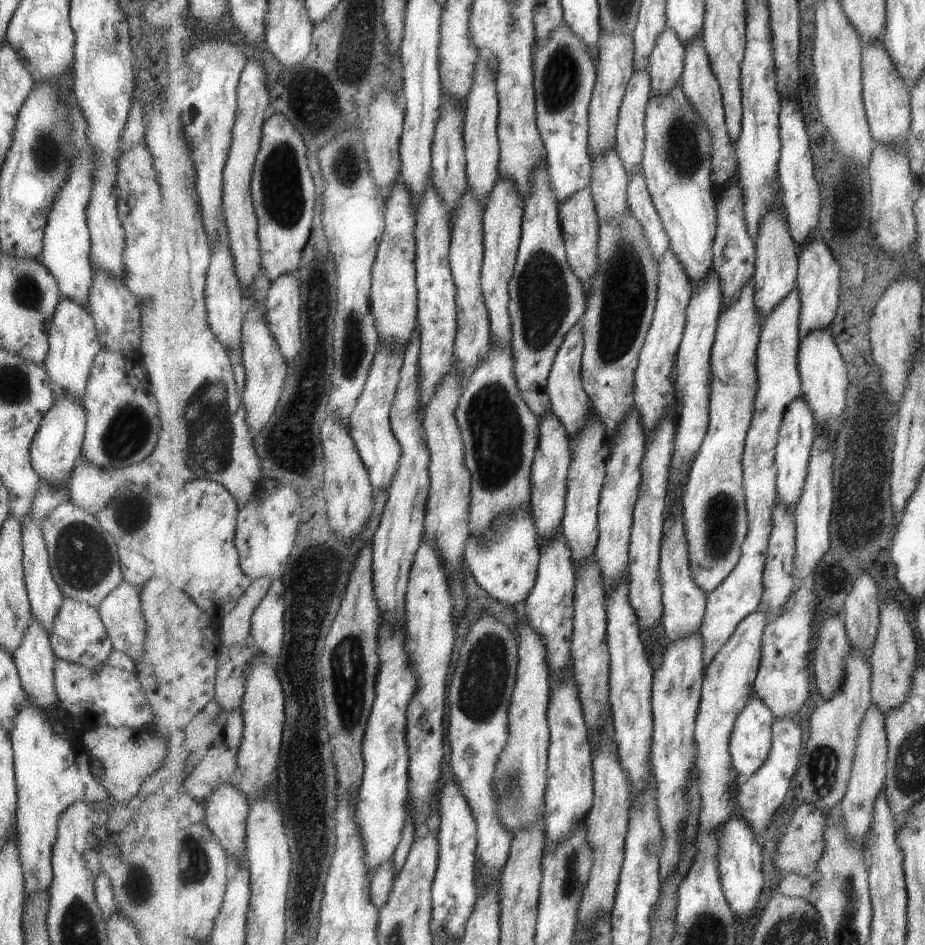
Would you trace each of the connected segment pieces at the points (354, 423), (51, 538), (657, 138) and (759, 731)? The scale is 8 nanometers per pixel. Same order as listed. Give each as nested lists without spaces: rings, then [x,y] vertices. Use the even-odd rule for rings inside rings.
[[[381,343],[368,376],[368,383],[349,422],[352,437],[356,440],[358,451],[368,468],[372,487],[385,492],[391,488],[402,459],[401,443],[393,432],[391,410],[400,386],[400,372],[404,366],[406,350],[407,348],[391,353],[386,345]]]
[[[71,502],[58,504],[42,522],[42,537],[48,552],[51,576],[63,597],[88,604],[96,609],[121,581],[117,547],[88,512]]]
[[[680,81],[680,84],[665,97],[653,95],[649,101],[645,123],[646,149],[642,165],[653,202],[668,232],[670,249],[679,256],[684,268],[687,269],[692,290],[695,292],[697,285],[705,283],[714,268],[713,243],[718,229],[718,194],[712,180],[713,137],[685,93]]]
[[[755,694],[750,698],[745,710],[739,715],[732,734],[730,752],[735,772],[741,778],[754,775],[769,760],[773,746],[772,726],[776,719],[773,711]]]

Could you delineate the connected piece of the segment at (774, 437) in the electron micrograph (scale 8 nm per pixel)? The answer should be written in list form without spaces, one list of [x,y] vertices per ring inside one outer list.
[[[798,287],[777,305],[760,332],[757,351],[757,372],[760,386],[754,408],[752,426],[745,443],[743,468],[744,491],[750,522],[748,539],[744,542],[740,563],[715,591],[709,592],[704,622],[700,633],[704,638],[704,665],[707,668],[729,642],[741,621],[751,613],[760,612],[764,596],[764,572],[768,560],[770,538],[774,529],[773,511],[779,504],[776,448],[781,425],[789,405],[803,397],[800,375],[800,314],[801,299]]]

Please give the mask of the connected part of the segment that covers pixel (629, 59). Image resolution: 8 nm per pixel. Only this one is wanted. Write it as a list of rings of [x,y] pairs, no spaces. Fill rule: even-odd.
[[[602,31],[600,53],[597,60],[596,87],[590,103],[589,152],[593,161],[616,148],[620,110],[624,103],[629,81],[633,78],[636,46],[634,35]]]

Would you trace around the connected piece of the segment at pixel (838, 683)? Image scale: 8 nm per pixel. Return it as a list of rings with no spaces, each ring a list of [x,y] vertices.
[[[827,615],[817,634],[814,670],[818,692],[823,700],[828,701],[833,699],[844,685],[853,648],[841,615]]]

